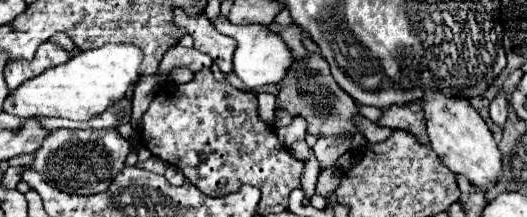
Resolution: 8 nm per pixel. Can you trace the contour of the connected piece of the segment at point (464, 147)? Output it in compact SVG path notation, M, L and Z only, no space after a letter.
M434 86L426 88L422 102L426 130L430 138L430 146L438 154L438 158L454 172L466 176L474 186L486 190L496 184L498 174L502 172L502 154L494 142L492 132L480 114L472 108L472 104L464 98L444 96Z

